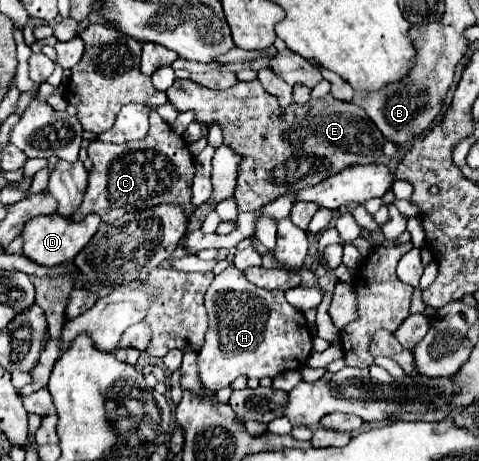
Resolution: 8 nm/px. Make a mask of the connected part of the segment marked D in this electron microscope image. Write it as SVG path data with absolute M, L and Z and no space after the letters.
M60 214L36 216L24 226L24 232L22 232L24 248L22 248L22 252L24 252L24 256L28 254L30 260L34 260L34 262L38 262L42 266L64 264L64 262L72 260L90 242L90 238L96 234L100 222L102 220L100 220L98 214L88 214L80 222L72 222L70 218L60 218Z

